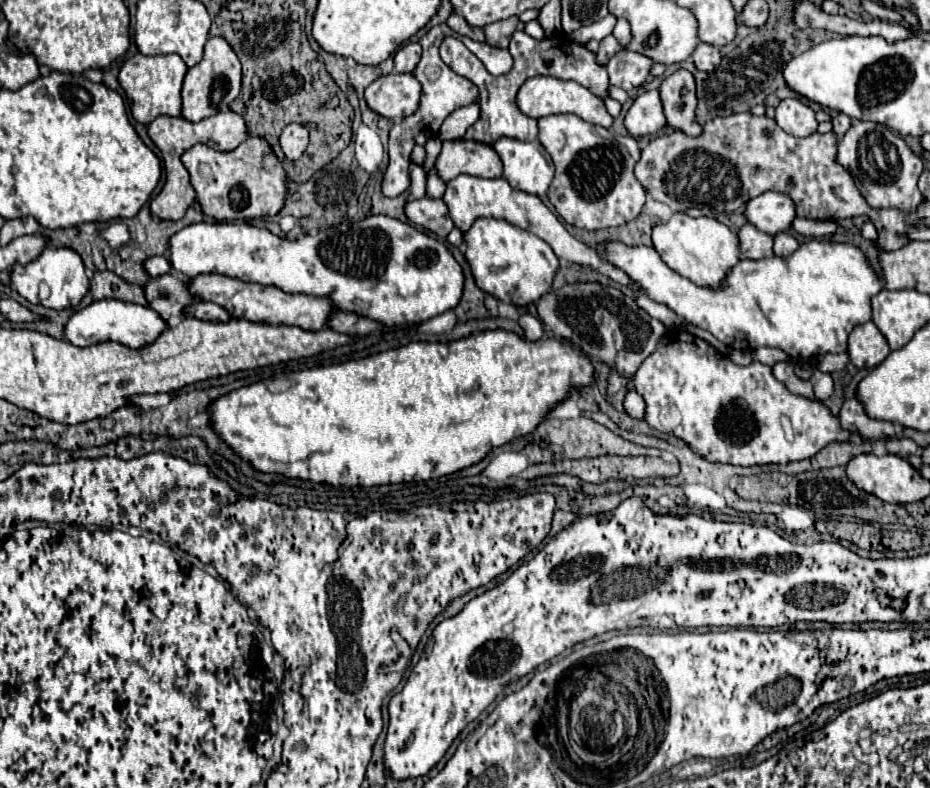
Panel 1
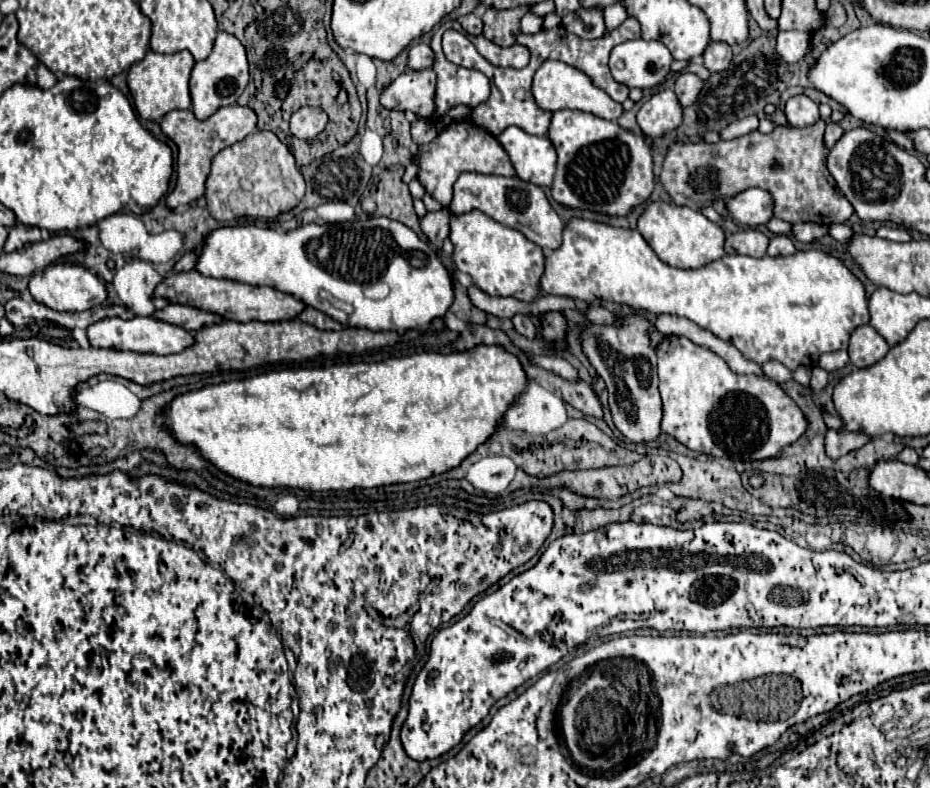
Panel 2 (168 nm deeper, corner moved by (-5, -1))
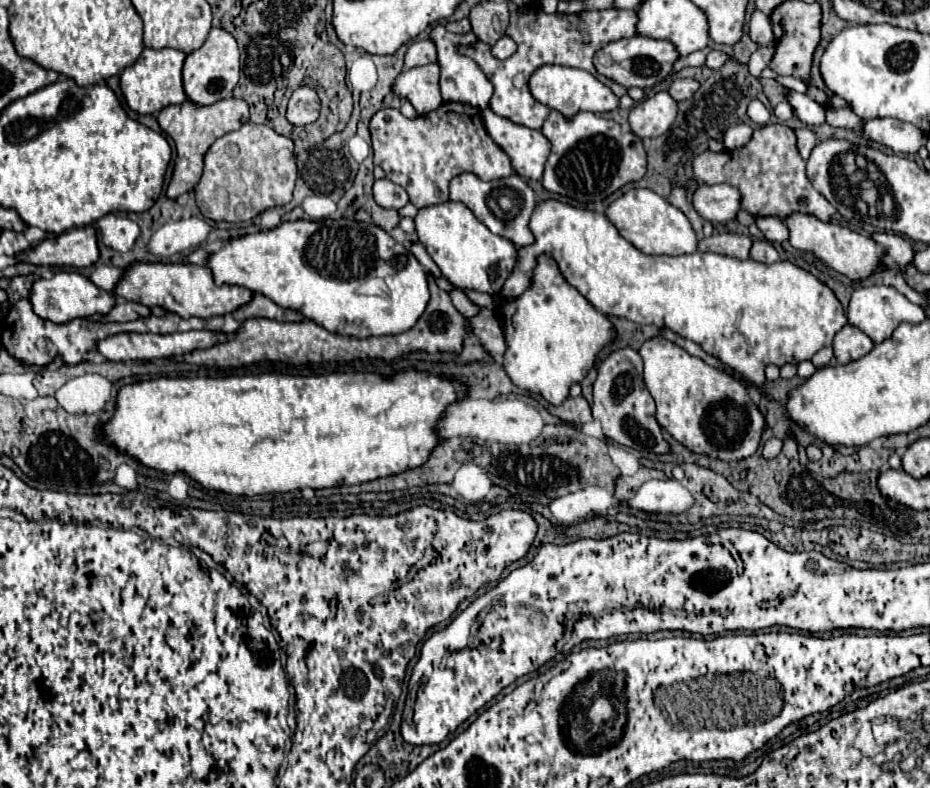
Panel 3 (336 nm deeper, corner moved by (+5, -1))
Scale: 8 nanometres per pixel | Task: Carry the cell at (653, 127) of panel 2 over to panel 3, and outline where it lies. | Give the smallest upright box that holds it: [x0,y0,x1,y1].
[629,91,677,137]

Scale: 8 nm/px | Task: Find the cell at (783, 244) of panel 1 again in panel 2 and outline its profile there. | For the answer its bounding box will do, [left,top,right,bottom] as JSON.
[767,235,795,257]

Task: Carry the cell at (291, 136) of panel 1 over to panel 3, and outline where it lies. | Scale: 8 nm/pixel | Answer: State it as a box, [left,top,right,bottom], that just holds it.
[285,87,319,127]

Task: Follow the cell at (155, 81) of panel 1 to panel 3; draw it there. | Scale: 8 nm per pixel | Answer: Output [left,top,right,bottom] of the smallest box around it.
[121,49,187,115]

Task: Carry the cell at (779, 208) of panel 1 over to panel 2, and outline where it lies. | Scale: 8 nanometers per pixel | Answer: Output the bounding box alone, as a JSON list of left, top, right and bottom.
[725,187,771,227]

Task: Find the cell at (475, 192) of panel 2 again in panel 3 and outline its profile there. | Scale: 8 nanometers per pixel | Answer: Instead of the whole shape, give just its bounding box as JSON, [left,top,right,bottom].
[451,173,537,247]

